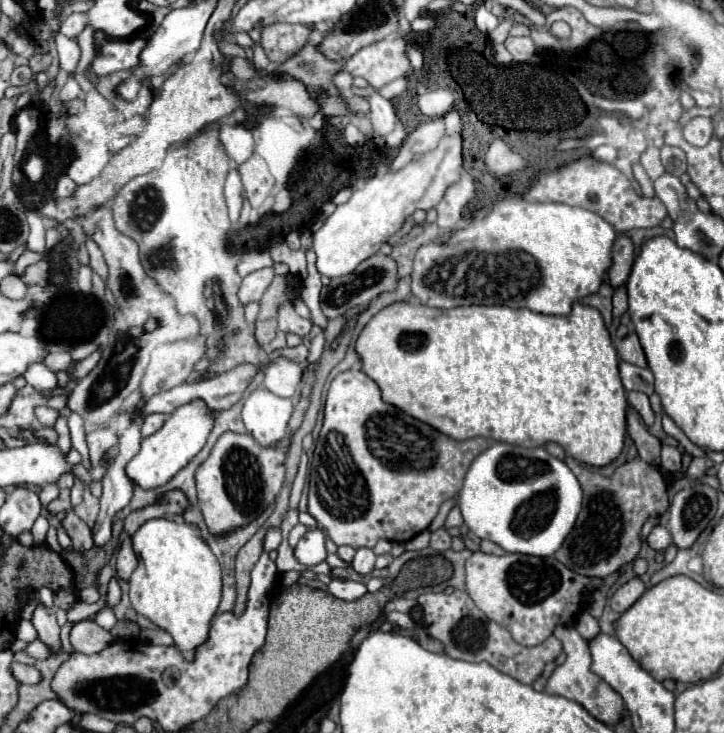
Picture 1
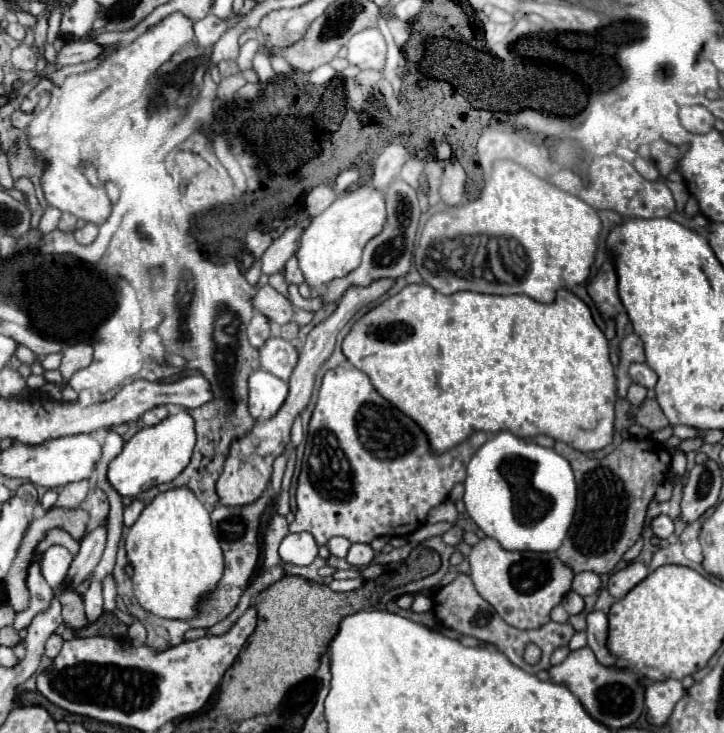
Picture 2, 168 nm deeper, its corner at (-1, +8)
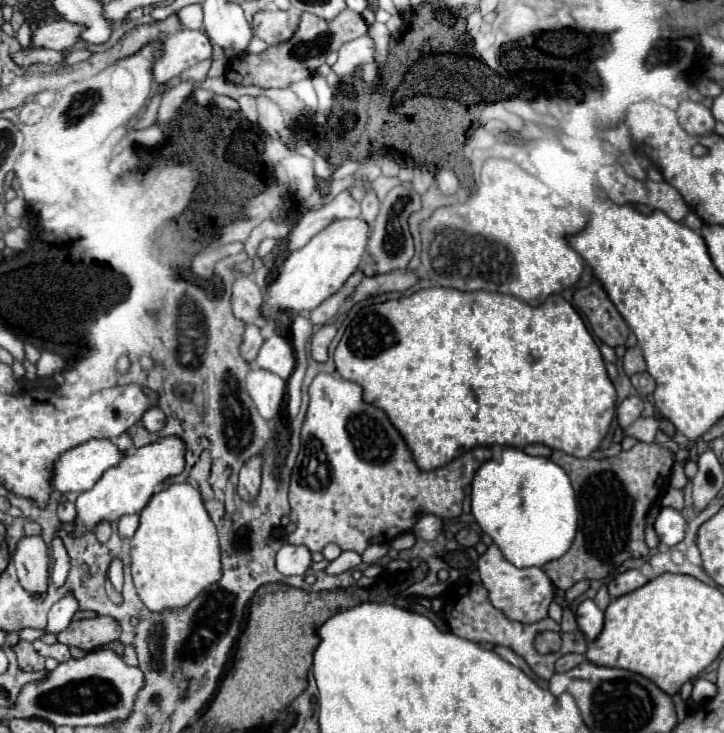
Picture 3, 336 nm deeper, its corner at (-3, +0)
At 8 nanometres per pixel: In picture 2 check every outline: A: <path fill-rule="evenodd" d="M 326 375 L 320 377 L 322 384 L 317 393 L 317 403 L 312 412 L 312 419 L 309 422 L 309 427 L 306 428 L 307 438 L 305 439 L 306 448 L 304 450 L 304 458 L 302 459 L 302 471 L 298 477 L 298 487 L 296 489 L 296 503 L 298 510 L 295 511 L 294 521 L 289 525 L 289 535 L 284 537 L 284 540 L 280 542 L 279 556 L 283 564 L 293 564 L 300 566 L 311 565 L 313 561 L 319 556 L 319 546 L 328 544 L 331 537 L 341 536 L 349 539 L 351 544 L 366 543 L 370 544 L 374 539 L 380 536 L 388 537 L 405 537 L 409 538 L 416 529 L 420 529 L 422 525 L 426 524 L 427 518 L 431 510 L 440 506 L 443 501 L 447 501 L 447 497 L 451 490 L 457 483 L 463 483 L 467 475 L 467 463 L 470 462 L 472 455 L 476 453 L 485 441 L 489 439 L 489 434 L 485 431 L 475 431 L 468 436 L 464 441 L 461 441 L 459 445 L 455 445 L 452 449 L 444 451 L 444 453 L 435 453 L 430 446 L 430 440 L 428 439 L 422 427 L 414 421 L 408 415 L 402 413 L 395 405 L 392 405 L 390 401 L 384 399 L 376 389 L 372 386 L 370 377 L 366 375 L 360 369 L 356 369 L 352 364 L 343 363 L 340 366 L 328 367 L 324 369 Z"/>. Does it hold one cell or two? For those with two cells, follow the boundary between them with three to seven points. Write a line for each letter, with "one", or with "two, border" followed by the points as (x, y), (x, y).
A: two, border (289, 532), (307, 531), (318, 546)

